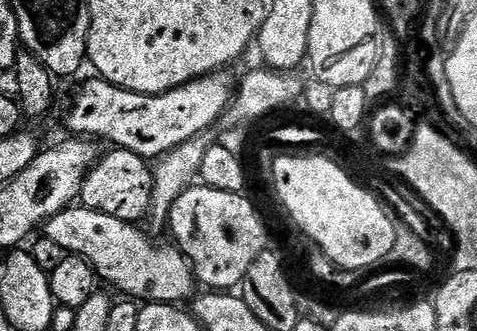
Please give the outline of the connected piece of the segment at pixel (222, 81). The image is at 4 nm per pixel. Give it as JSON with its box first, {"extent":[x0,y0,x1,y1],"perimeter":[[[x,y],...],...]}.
{"extent":[65,69,239,161],"perimeter":[[[229,69],[212,71],[162,95],[124,91],[103,78],[92,77],[78,89],[65,115],[65,123],[74,136],[92,137],[97,141],[106,139],[114,148],[142,155],[146,161],[156,161],[179,145],[202,138],[204,131],[213,126],[224,111],[226,114],[230,110],[239,86],[231,72]]]}

